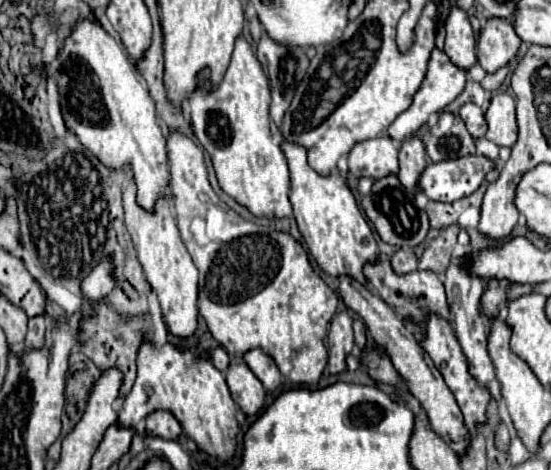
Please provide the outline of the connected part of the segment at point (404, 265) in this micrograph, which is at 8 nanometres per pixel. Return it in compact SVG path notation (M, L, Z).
M400 248L394 256L392 256L392 270L396 274L408 274L414 272L418 266L418 260L414 256L414 252L410 248Z

